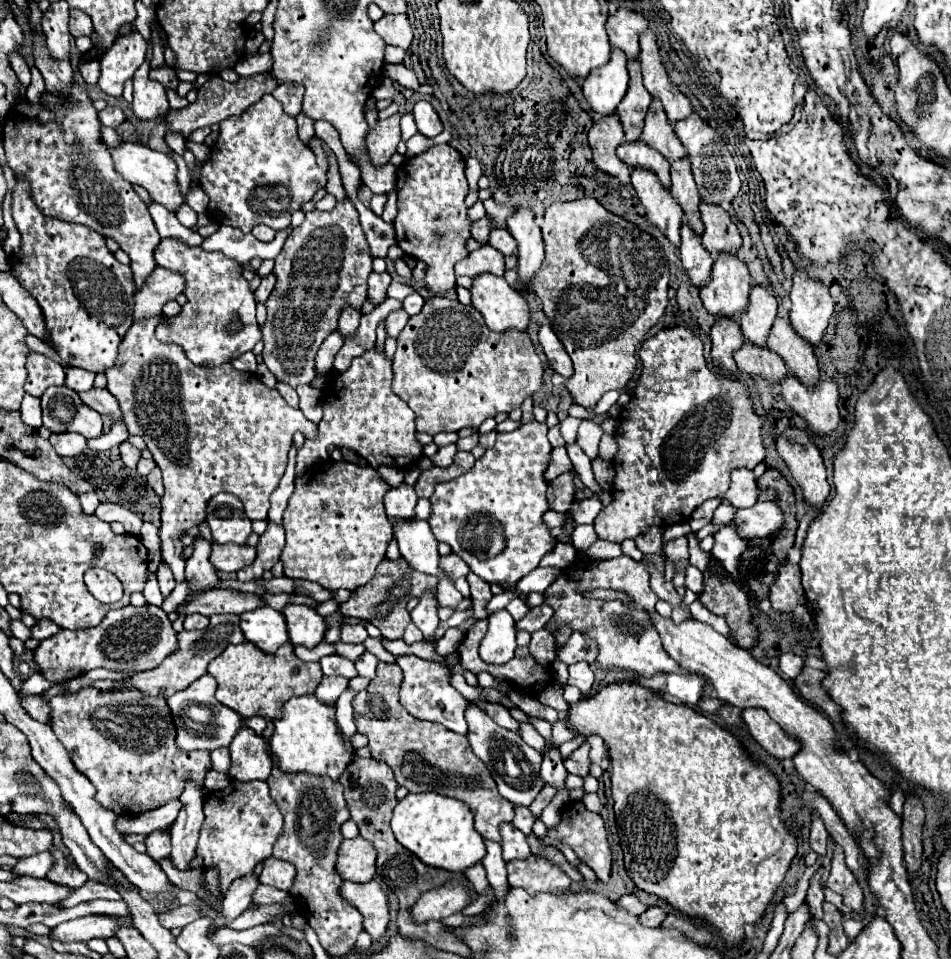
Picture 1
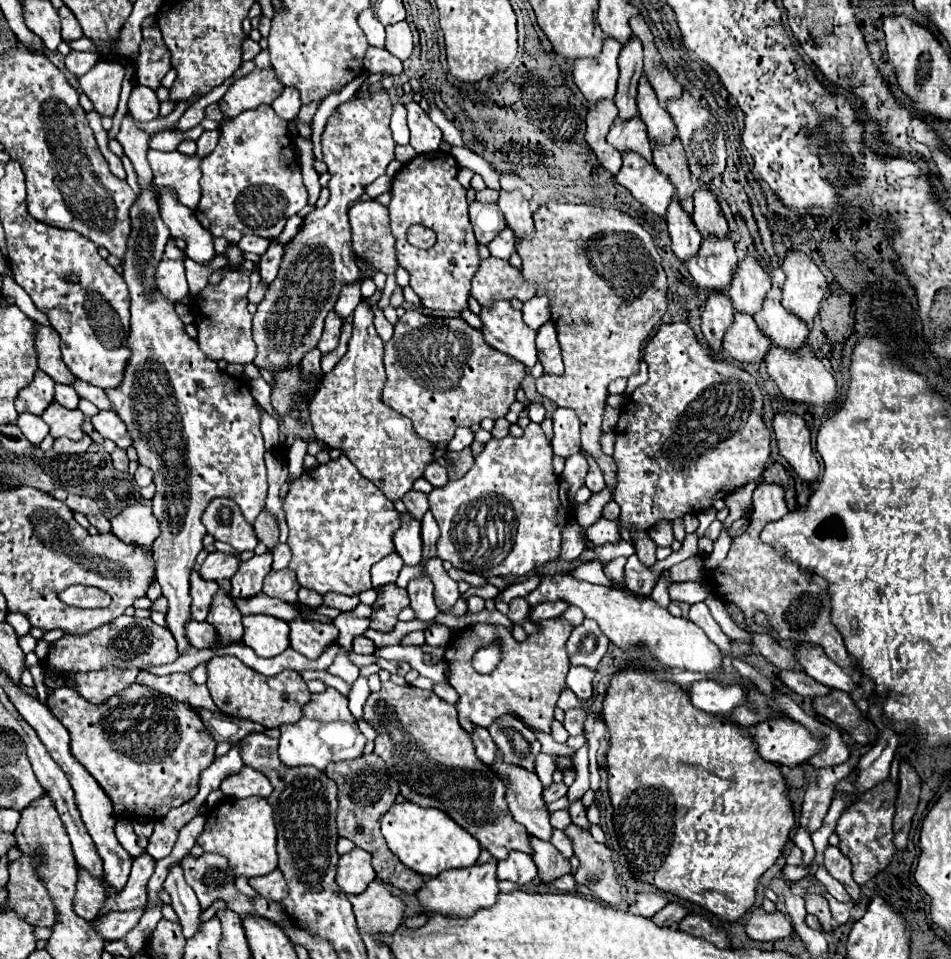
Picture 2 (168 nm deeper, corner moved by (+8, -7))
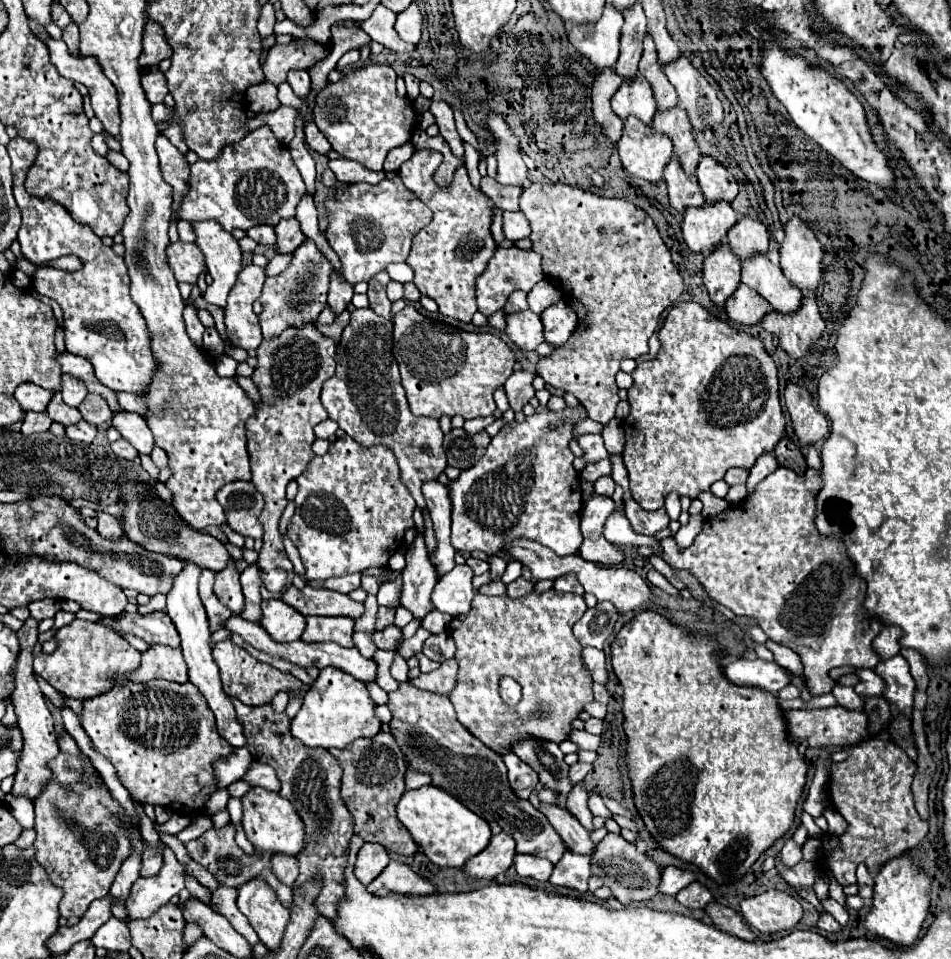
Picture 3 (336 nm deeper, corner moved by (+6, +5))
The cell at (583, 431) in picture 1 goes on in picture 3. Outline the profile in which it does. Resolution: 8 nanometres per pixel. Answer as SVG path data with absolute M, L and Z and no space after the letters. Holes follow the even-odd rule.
M602 475L596 483L594 483L594 491L598 493L598 495L606 495L606 497L612 497L612 493L614 493L614 481L612 481L612 477L610 475Z

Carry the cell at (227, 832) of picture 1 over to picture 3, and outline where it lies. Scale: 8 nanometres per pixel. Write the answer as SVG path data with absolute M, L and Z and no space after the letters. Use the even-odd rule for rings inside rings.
M252 787L244 797L240 797L240 801L242 801L242 827L248 841L256 847L256 851L286 855L296 855L298 851L302 851L302 821L298 819L294 807L290 807L290 801L262 787Z

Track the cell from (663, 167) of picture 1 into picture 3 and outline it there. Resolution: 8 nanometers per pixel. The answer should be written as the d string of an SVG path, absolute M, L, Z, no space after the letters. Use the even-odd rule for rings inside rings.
M638 77L634 83L624 83L612 97L612 111L622 121L634 115L644 125L650 125L656 113L654 93L650 91L650 85L642 77Z

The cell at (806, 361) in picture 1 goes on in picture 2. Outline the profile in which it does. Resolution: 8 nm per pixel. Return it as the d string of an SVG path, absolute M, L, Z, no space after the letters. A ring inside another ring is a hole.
M766 297L762 309L754 315L754 321L758 323L760 331L766 333L772 339L772 343L776 343L782 349L796 351L806 343L806 323L796 319L796 315L792 315L788 309L784 309L780 301Z

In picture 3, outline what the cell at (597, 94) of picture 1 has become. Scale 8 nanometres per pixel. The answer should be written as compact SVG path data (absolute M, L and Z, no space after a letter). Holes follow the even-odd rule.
M606 3L602 19L594 27L572 27L568 31L568 39L574 49L586 57L596 73L614 67L620 57L620 29L624 17L620 11L614 11L610 3Z

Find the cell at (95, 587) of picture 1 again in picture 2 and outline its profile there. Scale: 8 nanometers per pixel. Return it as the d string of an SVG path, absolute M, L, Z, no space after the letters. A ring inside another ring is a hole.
M74 585L74 587L60 591L60 601L72 607L80 607L80 609L96 609L96 607L108 607L110 595L106 595L104 591L96 587Z

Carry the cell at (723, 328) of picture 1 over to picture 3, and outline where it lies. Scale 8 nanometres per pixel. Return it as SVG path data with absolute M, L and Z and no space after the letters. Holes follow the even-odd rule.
M722 247L722 251L712 251L704 259L704 285L708 295L716 307L724 307L726 299L734 295L740 285L740 263L730 251L730 247Z

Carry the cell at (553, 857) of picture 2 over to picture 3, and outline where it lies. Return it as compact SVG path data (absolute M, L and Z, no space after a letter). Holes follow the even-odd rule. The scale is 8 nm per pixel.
M566 849L562 859L554 865L554 869L550 873L550 883L562 885L562 887L572 887L572 889L578 889L580 893L586 893L590 875L592 875L590 857L578 855L578 853Z

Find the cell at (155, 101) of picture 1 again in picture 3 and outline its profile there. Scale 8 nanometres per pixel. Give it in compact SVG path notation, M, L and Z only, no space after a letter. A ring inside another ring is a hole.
M158 71L158 73L146 73L142 77L142 89L146 93L146 99L154 105L154 103L162 103L166 93L168 93L168 87L166 87L166 79L164 79L164 73Z

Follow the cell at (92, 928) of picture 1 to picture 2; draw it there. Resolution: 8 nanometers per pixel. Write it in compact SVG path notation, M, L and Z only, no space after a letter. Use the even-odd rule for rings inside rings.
M138 907L138 909L122 911L122 913L108 913L100 919L96 919L92 925L106 941L122 939L130 929L136 927L136 923L140 921L140 915L144 915L144 911L146 911L146 907Z

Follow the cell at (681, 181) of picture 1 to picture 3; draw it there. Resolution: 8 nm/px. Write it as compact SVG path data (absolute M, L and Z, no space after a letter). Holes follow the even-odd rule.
M676 107L674 111L656 113L652 127L654 131L670 137L682 169L686 171L686 175L694 175L700 161L700 151L692 137L692 125L688 121L686 111L682 107Z

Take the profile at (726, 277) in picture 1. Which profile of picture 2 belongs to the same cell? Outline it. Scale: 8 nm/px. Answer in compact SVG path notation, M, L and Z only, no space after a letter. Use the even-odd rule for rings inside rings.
M710 235L702 241L700 251L686 263L686 267L694 281L706 291L728 291L736 261L734 241L730 237L716 239Z

